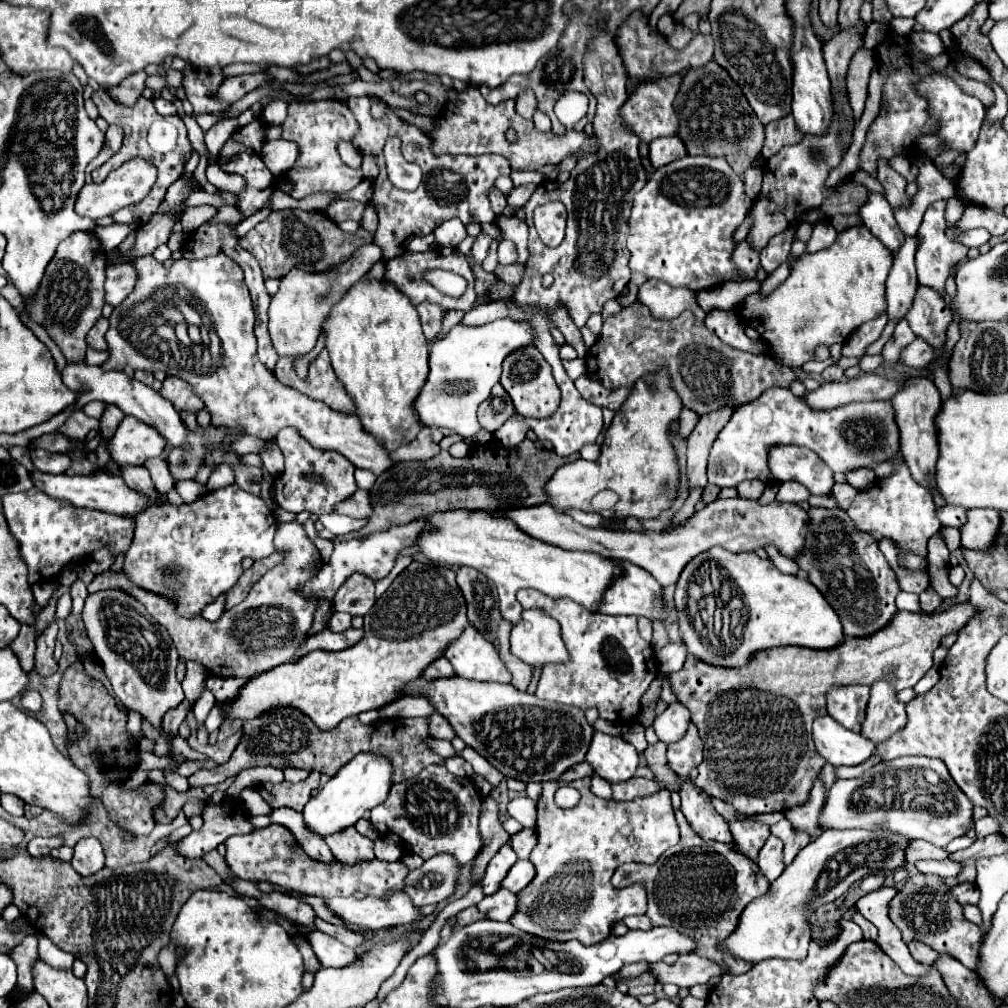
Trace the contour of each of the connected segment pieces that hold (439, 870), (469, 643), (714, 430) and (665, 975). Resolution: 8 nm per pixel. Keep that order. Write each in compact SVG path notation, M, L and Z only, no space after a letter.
M439 853L407 875L405 893L419 907L447 901L457 891L459 871L461 863L453 855Z
M467 627L459 641L451 643L445 657L463 679L511 683L511 673L497 655L497 649L473 627Z
M719 409L715 413L709 413L707 417L701 417L695 431L689 435L687 477L689 477L691 489L707 485L707 457L709 457L711 445L717 439L717 433L727 425L731 413L733 409Z
M679 955L675 965L665 965L661 963L653 963L651 965L651 975L659 981L659 983L675 983L679 987L693 987L699 983L709 983L711 977L719 977L725 975L727 971L707 959L707 957L699 957L699 955Z

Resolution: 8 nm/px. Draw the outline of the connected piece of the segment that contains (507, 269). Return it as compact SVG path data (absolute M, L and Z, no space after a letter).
M513 263L513 265L497 265L493 273L501 281L505 281L507 285L519 285L519 281L523 279L523 267L519 263Z

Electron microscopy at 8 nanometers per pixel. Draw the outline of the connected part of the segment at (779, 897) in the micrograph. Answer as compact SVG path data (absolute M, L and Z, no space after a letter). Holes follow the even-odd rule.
M825 831L813 839L799 857L787 865L785 873L773 881L771 893L753 901L741 915L737 931L721 943L723 951L739 955L751 963L759 963L769 957L783 959L805 959L809 949L809 923L807 915L821 903L835 901L841 897L855 881L877 873L893 871L905 865L905 851L909 847L905 835L893 831ZM873 845L875 849L865 849Z

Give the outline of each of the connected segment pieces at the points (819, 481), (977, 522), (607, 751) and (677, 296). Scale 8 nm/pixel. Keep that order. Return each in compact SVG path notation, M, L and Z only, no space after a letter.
M779 445L779 449L771 449L771 473L773 477L783 481L797 481L805 485L811 495L831 495L835 485L831 469L823 465L823 459L815 457L811 449L795 447L795 445Z
M971 509L967 515L969 521L961 527L961 545L965 549L989 553L1001 527L1001 515L995 509Z
M597 731L591 741L591 749L587 751L587 761L599 777L609 783L619 783L635 775L639 753L625 739Z
M647 281L639 289L639 301L649 307L653 317L671 319L685 309L693 311L695 317L705 319L705 311L697 305L697 293L683 287L671 287L663 281Z

